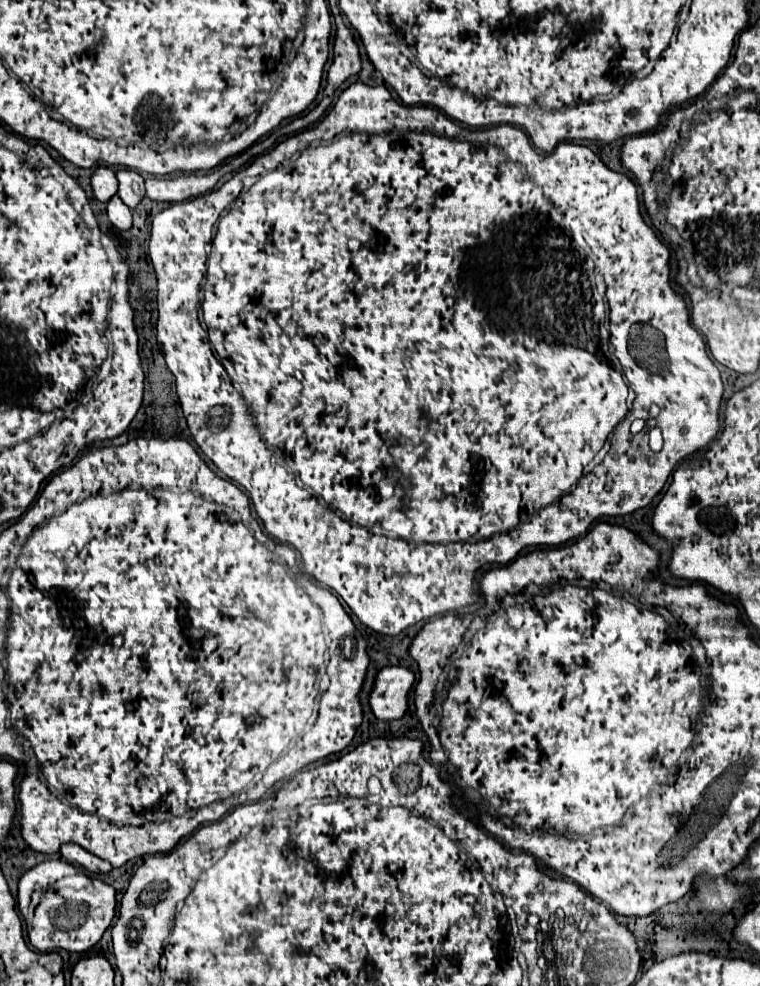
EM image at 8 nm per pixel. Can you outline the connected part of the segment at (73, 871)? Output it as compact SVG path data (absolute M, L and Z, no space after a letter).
M44 861L20 877L18 909L26 919L28 939L34 949L40 953L54 949L82 953L94 947L110 927L116 911L116 889L84 875L68 861Z

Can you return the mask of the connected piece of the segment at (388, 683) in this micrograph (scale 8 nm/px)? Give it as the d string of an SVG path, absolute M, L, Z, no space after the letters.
M388 665L378 671L374 687L368 695L372 713L378 719L400 719L408 709L408 691L414 683L414 673L406 667Z

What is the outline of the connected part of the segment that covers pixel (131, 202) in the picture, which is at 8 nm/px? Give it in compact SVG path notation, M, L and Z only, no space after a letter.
M118 169L116 179L118 179L118 197L130 209L134 209L146 193L144 191L144 177L132 169Z

